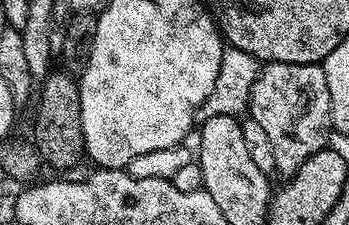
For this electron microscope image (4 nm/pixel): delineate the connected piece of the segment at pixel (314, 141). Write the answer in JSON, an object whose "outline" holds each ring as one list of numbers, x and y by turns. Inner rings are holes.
{"outline":[[263,63,258,77,252,82,250,90,249,119,260,122,264,134,268,134,268,143,272,146,272,154,276,157,276,169,283,172,283,177,293,176,296,170,312,154,316,154,321,148,327,147,326,140,332,133,332,121,330,119,330,95,328,94,328,82,326,70,321,63,316,64,276,64]]}

